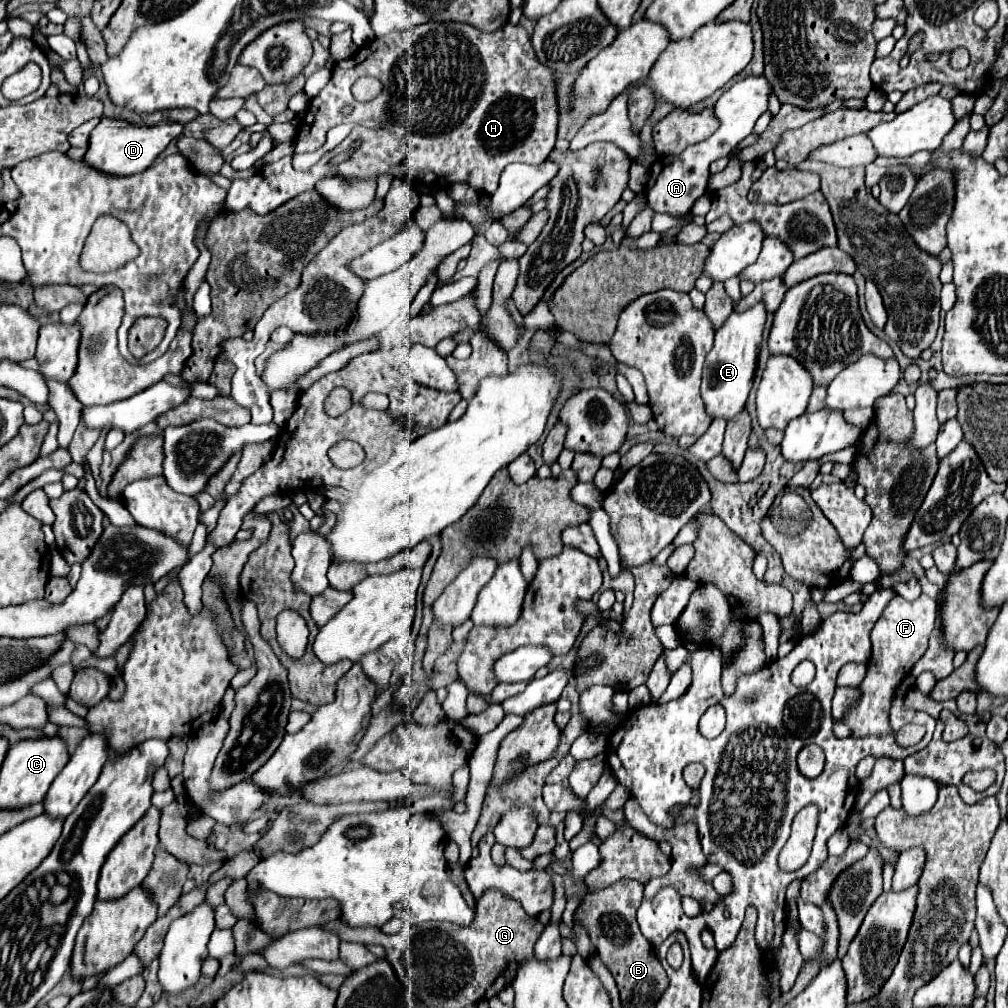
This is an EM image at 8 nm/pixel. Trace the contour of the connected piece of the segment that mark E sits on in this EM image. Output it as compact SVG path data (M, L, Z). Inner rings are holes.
M755 303L747 311L733 311L727 321L715 331L715 345L705 357L701 383L701 397L705 401L707 413L713 419L733 419L737 413L743 411L757 369L757 347L763 341L765 321L767 311L763 303Z

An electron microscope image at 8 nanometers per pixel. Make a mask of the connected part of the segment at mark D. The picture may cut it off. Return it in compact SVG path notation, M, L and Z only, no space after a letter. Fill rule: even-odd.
M101 117L99 125L91 133L85 161L109 175L135 175L145 171L155 161L155 157L163 153L169 141L173 141L183 133L183 125L167 121L167 123L157 123L153 127L147 127L147 125L133 127L125 119L115 119L115 125L111 125L111 131L115 131L117 135L109 135L109 117Z

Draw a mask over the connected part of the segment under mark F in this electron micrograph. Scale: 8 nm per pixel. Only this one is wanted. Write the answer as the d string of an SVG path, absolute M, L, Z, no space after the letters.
M921 595L917 601L905 601L901 597L895 597L883 609L883 615L879 617L879 621L871 631L873 653L871 653L867 675L859 685L861 701L845 717L845 723L853 729L855 737L863 737L871 733L875 735L891 733L889 707L891 707L893 693L897 685L911 673L911 667L923 657L923 651L927 651L933 623L935 623L935 601L927 595Z

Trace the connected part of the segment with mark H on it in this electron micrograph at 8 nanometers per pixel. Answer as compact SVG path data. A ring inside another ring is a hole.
M431 21L431 23L423 23L423 25L419 25L419 27L413 27L413 29L405 31L405 33L393 33L391 43L387 43L387 41L373 41L373 43L361 47L351 59L341 61L341 63L335 63L335 65L333 65L333 77L331 77L331 81L321 89L321 93L319 93L317 97L311 99L309 109L307 109L305 117L303 117L301 123L299 123L299 131L297 131L297 139L295 139L295 153L309 153L309 151L319 149L319 147L325 143L325 133L327 133L331 127L339 125L339 123L345 123L345 121L367 121L367 119L375 119L375 121L383 123L383 129L381 129L381 131L371 131L371 129L365 129L365 127L355 127L355 129L351 131L351 135L349 135L335 151L327 153L319 163L315 163L313 169L311 169L309 173L295 173L295 169L291 167L291 155L287 155L287 157L283 157L281 161L277 161L277 163L265 165L265 167L257 173L257 179L233 179L233 183L231 183L231 187L229 187L229 193L227 193L227 199L225 199L225 209L227 209L227 211L251 209L251 211L257 213L257 215L267 215L267 213L275 211L279 205L283 205L283 203L287 203L289 199L293 199L295 195L313 189L315 183L317 183L319 179L323 179L323 177L333 177L333 175L341 175L341 177L377 177L377 175L383 175L383 173L389 173L389 171L391 171L393 177L405 177L405 175L417 177L417 175L419 175L419 179L425 181L425 183L427 183L427 171L429 171L429 173L433 175L429 183L439 185L439 187L443 187L443 189L447 189L447 187L453 185L453 183L465 181L465 183L469 183L475 191L491 195L491 193L497 189L501 171L503 171L509 163L531 163L531 165L535 165L535 163L543 163L543 159L547 159L547 155L551 153L551 149L553 149L553 145L555 145L555 139L557 139L557 125L559 125L557 77L555 77L555 73L553 73L549 67L545 67L545 65L541 65L541 63L537 61L535 51L533 51L533 47L531 47L531 39L529 39L527 31L525 31L521 25L511 25L511 23L507 23L505 27L501 27L501 29L493 31L493 33L483 33L483 31L479 31L479 29L471 27L471 25L463 25L463 23L453 23L453 21L449 21L449 23L435 23L435 21ZM361 75L373 75L373 77L377 77L377 79L383 83L383 91L381 91L373 101L369 101L369 103L357 103L357 101L353 99L353 95L351 95L351 85L353 85ZM343 105L353 105L353 107L355 107L355 111L353 111L351 117L341 117L339 111L343 109ZM355 139L361 139L361 141L363 141L363 143L355 149L355 153L353 153L347 161L341 161L339 165L331 165L331 159L333 159L335 155L339 155L339 153L345 153L345 151L349 149L349 145L351 145Z

